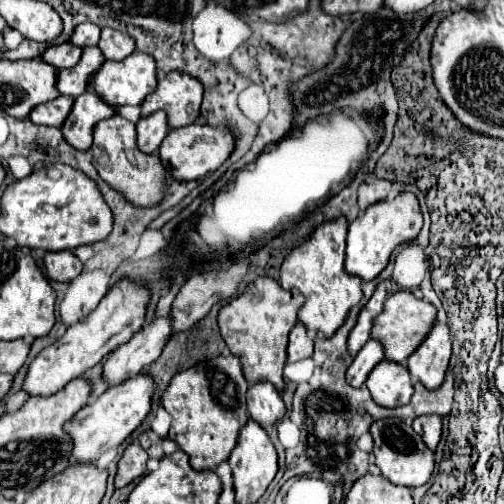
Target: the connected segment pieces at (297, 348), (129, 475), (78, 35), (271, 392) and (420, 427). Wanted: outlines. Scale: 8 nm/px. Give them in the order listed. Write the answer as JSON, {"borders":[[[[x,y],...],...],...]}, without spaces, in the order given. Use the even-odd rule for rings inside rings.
{"borders":[[[[297,322],[289,334],[289,346],[287,346],[287,362],[299,362],[303,358],[309,358],[313,354],[313,340],[309,338],[305,326]]],[[[129,444],[119,460],[119,470],[115,476],[115,488],[123,488],[133,480],[147,474],[147,452],[139,444]]],[[[85,22],[85,24],[79,24],[75,28],[75,32],[71,36],[71,42],[75,46],[81,46],[81,48],[85,48],[85,46],[97,46],[99,36],[101,36],[101,28],[95,26],[95,24],[91,24],[91,22]]],[[[257,382],[247,390],[247,410],[261,428],[273,426],[285,416],[281,394],[269,382]]],[[[425,414],[425,416],[417,416],[413,420],[413,430],[423,436],[425,444],[435,450],[439,440],[441,440],[441,432],[443,432],[443,418],[437,414]]]]}

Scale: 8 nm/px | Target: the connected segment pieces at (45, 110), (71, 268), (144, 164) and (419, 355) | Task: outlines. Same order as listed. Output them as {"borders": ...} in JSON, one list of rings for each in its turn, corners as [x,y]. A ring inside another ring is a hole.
{"borders":[[[[59,96],[47,104],[39,104],[39,108],[35,108],[35,112],[31,112],[31,120],[35,124],[41,126],[61,126],[63,120],[69,116],[73,106],[73,98],[71,96]]],[[[69,250],[47,252],[45,254],[45,270],[47,270],[47,276],[55,282],[71,282],[81,274],[83,264],[75,256],[75,252],[69,252]]],[[[115,114],[107,120],[101,120],[95,126],[95,140],[91,146],[93,152],[93,166],[97,174],[117,192],[127,198],[137,208],[157,206],[167,192],[167,178],[169,172],[159,156],[155,156],[155,166],[151,166],[151,154],[145,154],[137,148],[135,140],[135,124],[127,122],[123,116]]],[[[435,324],[427,340],[407,358],[407,368],[415,380],[419,380],[427,390],[437,390],[445,382],[451,368],[451,334],[443,324]]]]}

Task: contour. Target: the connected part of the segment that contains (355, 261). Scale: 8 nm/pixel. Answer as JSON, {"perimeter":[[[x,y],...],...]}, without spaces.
{"perimeter":[[[401,192],[389,202],[381,200],[373,206],[369,206],[363,214],[357,216],[357,220],[353,220],[349,224],[347,254],[345,254],[347,256],[345,258],[347,274],[355,274],[365,282],[375,280],[377,274],[387,266],[391,252],[399,244],[415,240],[421,226],[423,226],[423,216],[419,210],[419,202],[417,202],[415,194],[411,194],[411,192]]]}

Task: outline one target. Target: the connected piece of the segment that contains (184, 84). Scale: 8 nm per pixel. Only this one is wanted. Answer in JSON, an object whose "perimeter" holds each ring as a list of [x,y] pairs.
{"perimeter":[[[169,72],[159,82],[157,90],[145,98],[141,108],[143,116],[155,110],[165,110],[169,126],[177,128],[193,124],[197,120],[201,98],[203,98],[203,84],[197,78],[185,72]]]}

